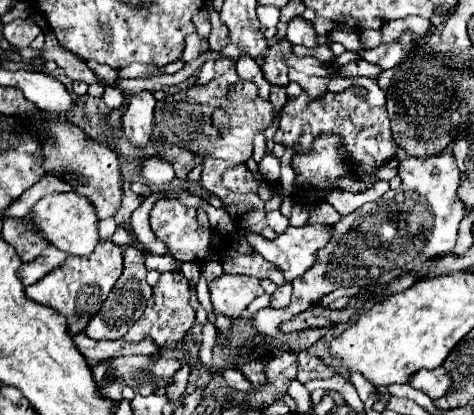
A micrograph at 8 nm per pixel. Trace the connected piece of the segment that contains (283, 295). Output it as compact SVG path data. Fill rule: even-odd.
M291 283L279 286L276 291L271 295L270 307L283 308L291 301L293 287Z

